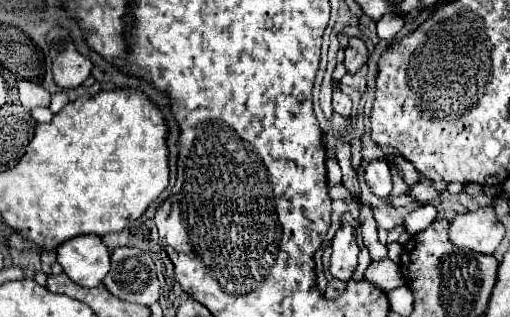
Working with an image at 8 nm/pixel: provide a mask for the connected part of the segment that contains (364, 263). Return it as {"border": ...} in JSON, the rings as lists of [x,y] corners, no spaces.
{"border":[[[362,248],[360,250],[360,262],[358,262],[358,266],[356,266],[356,270],[354,270],[354,274],[352,274],[352,278],[350,280],[362,280],[362,275],[366,268],[368,268],[368,264],[372,262],[372,258],[370,258],[370,254],[368,254],[368,250],[366,248]]]}

